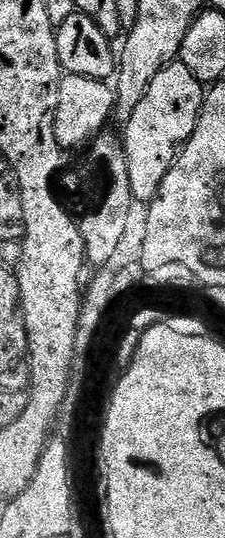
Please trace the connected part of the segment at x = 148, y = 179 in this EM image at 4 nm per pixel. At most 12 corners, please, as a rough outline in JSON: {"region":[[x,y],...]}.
{"region":[[169,63],[123,124],[127,177],[152,203],[206,88]]}

